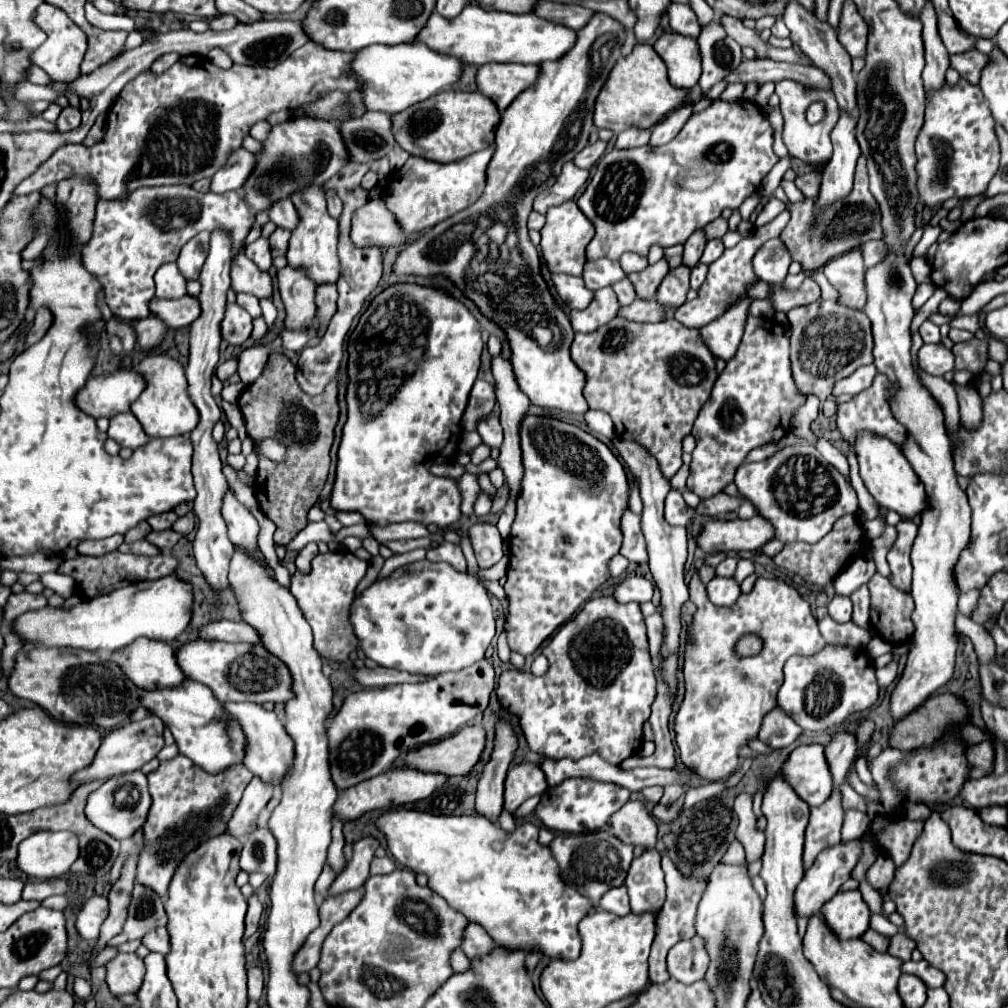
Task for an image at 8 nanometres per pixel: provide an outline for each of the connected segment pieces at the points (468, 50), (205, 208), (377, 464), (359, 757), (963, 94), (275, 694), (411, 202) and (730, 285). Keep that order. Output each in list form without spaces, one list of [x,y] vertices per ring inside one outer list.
[[[470,3],[454,19],[442,19],[436,11],[426,21],[426,27],[418,33],[414,43],[426,43],[430,49],[452,55],[462,63],[542,63],[560,59],[576,43],[576,33],[564,25],[550,23],[534,13],[514,15],[502,11],[484,11],[476,3]]]
[[[172,185],[170,189],[142,187],[142,189],[136,189],[134,193],[130,193],[130,197],[124,201],[98,201],[94,233],[92,233],[92,239],[86,243],[86,247],[82,249],[82,263],[102,283],[102,287],[106,291],[106,301],[108,301],[108,307],[112,309],[112,313],[116,317],[120,317],[122,321],[132,323],[150,313],[148,303],[152,301],[150,297],[154,297],[154,279],[152,277],[154,277],[156,269],[164,263],[176,261],[182,245],[188,239],[192,239],[200,231],[222,229],[230,235],[232,255],[236,255],[238,251],[244,249],[244,241],[246,241],[246,235],[250,233],[252,225],[254,225],[254,215],[236,191],[226,191],[222,195],[216,195],[216,193],[198,193],[186,185]]]
[[[394,283],[390,287],[386,287],[382,293],[378,293],[368,309],[360,315],[360,321],[356,325],[356,329],[350,335],[348,341],[348,393],[346,393],[346,401],[348,401],[348,421],[344,425],[342,431],[342,443],[338,449],[338,467],[336,467],[336,483],[332,489],[332,497],[330,503],[334,509],[338,511],[360,511],[368,523],[376,523],[376,525],[388,525],[388,523],[402,523],[402,521],[418,521],[418,523],[436,523],[440,529],[452,527],[458,519],[460,519],[460,491],[456,485],[456,479],[448,479],[448,477],[436,477],[428,471],[428,467],[432,463],[444,463],[454,459],[456,455],[456,447],[458,447],[458,439],[462,433],[460,427],[460,419],[462,413],[466,409],[468,403],[468,393],[476,381],[478,369],[480,369],[480,358],[484,348],[481,337],[480,325],[474,319],[474,315],[468,311],[468,307],[460,301],[456,301],[454,297],[450,297],[446,291],[436,289],[436,287],[424,287],[424,285],[416,285],[416,283]]]
[[[480,659],[456,673],[428,677],[422,683],[402,683],[382,689],[364,689],[344,699],[344,705],[328,725],[330,767],[336,787],[348,789],[384,773],[412,747],[454,735],[480,715],[494,691],[494,667]]]
[[[960,79],[956,85],[944,83],[942,89],[928,93],[924,125],[916,139],[918,197],[926,207],[938,209],[946,199],[986,193],[1000,161],[1000,145],[994,129],[996,123],[978,85]]]
[[[194,639],[178,647],[174,655],[184,675],[192,681],[208,685],[220,703],[252,701],[262,705],[266,701],[286,703],[292,697],[288,667],[278,657],[268,653],[262,645]]]
[[[494,145],[446,165],[410,157],[396,175],[396,179],[402,181],[402,191],[394,189],[392,183],[388,183],[384,189],[386,207],[398,217],[398,223],[402,225],[404,233],[418,233],[430,229],[436,223],[466,209],[482,195],[486,185],[486,169],[492,155],[494,155]]]
[[[782,211],[770,225],[764,225],[764,227],[756,227],[754,229],[754,235],[742,239],[736,247],[732,249],[726,249],[722,253],[720,259],[716,259],[710,267],[708,267],[708,275],[706,275],[706,281],[700,285],[698,289],[698,297],[694,301],[686,301],[684,305],[680,305],[674,313],[674,319],[678,319],[682,325],[686,327],[704,327],[706,323],[718,319],[730,305],[734,305],[738,299],[742,297],[748,297],[748,287],[752,283],[758,281],[758,277],[754,275],[754,269],[752,269],[752,257],[754,253],[762,247],[762,243],[766,243],[768,239],[772,237],[778,237],[782,233],[782,229],[786,227],[790,219],[790,213],[788,211]]]

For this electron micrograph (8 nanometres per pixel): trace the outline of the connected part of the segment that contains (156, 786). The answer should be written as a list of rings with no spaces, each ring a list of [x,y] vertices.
[[[184,755],[162,761],[160,767],[148,775],[152,807],[142,825],[144,849],[140,851],[136,869],[138,881],[164,897],[184,855],[194,851],[194,847],[202,845],[206,839],[226,833],[226,825],[252,777],[254,775],[240,763],[234,763],[234,767],[230,767],[230,771],[222,771],[222,775],[210,775]]]

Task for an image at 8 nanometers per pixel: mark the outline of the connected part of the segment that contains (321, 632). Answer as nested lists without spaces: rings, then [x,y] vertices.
[[[336,551],[318,555],[312,561],[312,573],[300,573],[296,571],[292,575],[290,593],[296,597],[304,619],[312,627],[314,633],[314,649],[320,653],[322,659],[332,659],[336,663],[344,663],[348,655],[356,649],[358,639],[350,625],[350,605],[354,601],[354,589],[366,575],[368,563],[358,559],[352,553]]]

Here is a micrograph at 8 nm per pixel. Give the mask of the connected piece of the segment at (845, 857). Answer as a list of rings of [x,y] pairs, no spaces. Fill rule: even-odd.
[[[858,839],[858,841],[840,841],[840,843],[832,845],[832,847],[826,847],[826,851],[822,851],[816,857],[814,865],[806,871],[806,875],[800,881],[800,885],[796,889],[796,895],[794,895],[798,917],[804,917],[804,915],[810,917],[810,915],[818,913],[820,907],[838,893],[840,885],[850,879],[852,869],[856,867],[856,863],[860,859],[860,853],[862,853],[862,841]]]

